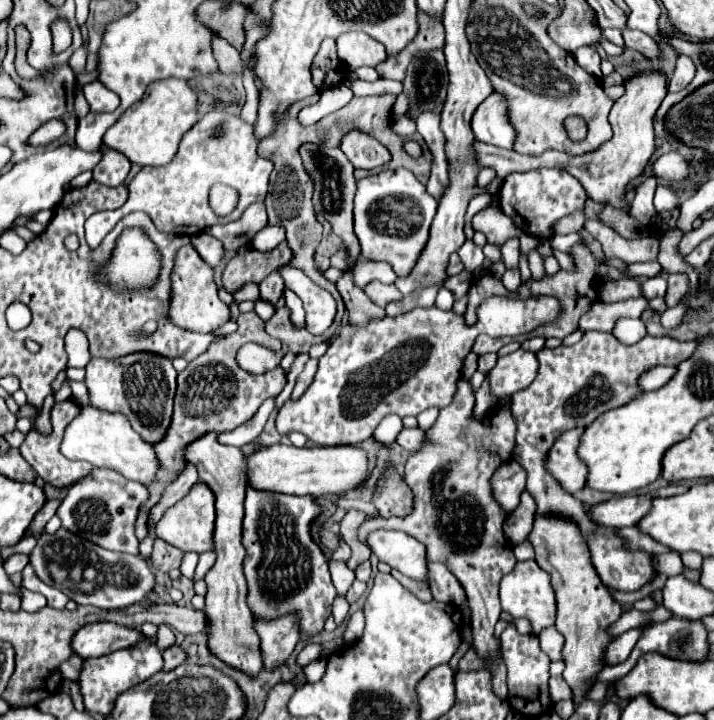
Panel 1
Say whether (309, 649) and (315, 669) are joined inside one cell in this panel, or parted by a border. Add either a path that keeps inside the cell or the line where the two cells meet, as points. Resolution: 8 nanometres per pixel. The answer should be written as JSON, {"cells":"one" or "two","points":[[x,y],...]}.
{"cells":"two","points":[[301,667],[306,666],[306,664],[309,664],[310,662],[317,660],[318,658],[327,659]]}

